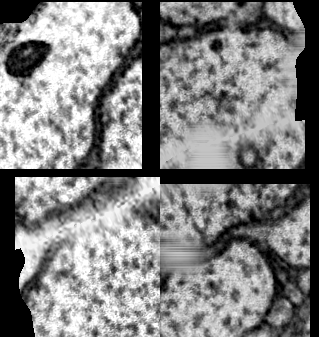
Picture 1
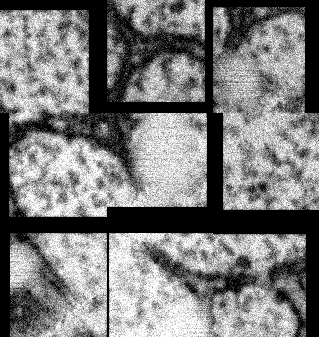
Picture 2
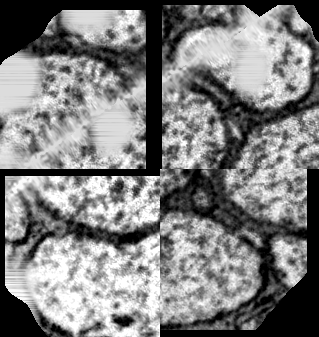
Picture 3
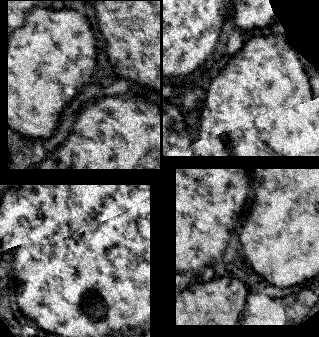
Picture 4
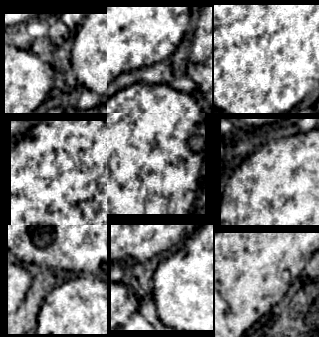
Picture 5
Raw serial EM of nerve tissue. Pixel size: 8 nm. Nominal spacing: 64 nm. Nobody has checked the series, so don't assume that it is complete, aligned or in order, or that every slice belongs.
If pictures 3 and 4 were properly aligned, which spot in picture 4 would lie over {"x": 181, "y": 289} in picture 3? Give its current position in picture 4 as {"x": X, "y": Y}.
{"x": 308, "y": 117}

